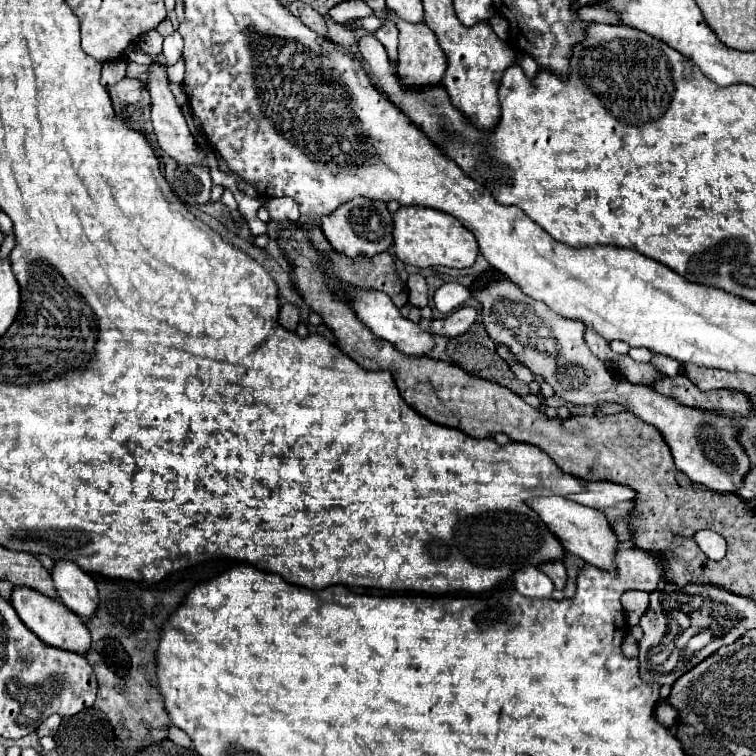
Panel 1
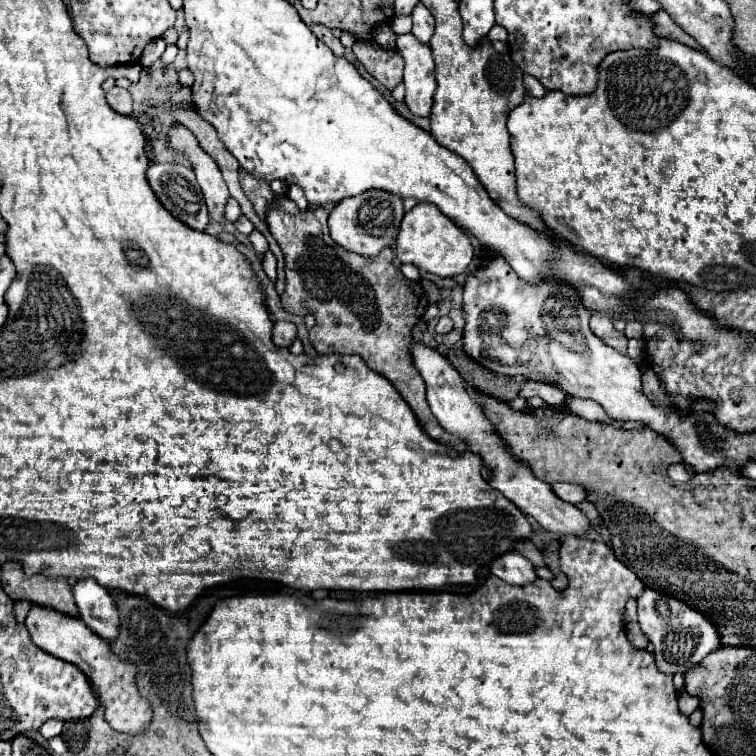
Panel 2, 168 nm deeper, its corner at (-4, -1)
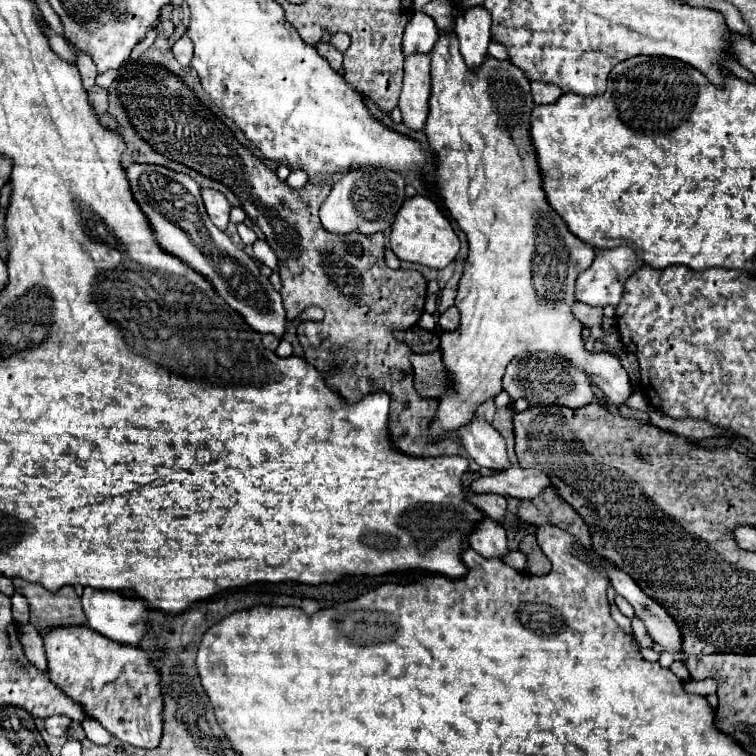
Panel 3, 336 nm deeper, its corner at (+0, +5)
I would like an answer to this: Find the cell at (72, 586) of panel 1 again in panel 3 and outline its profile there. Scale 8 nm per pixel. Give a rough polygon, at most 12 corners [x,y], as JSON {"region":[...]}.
{"region":[[85,588],[87,626],[119,644],[145,634],[143,600]]}

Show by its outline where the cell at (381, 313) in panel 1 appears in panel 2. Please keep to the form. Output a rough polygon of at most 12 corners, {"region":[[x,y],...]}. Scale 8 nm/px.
{"region":[[423,340],[409,354],[427,402],[495,470],[489,484],[559,538],[591,520],[505,450],[451,362]]}

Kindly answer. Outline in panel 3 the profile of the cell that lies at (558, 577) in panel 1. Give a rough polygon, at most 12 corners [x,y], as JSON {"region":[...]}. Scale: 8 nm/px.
{"region":[[469,494],[467,502],[495,522],[503,518],[505,496]]}

